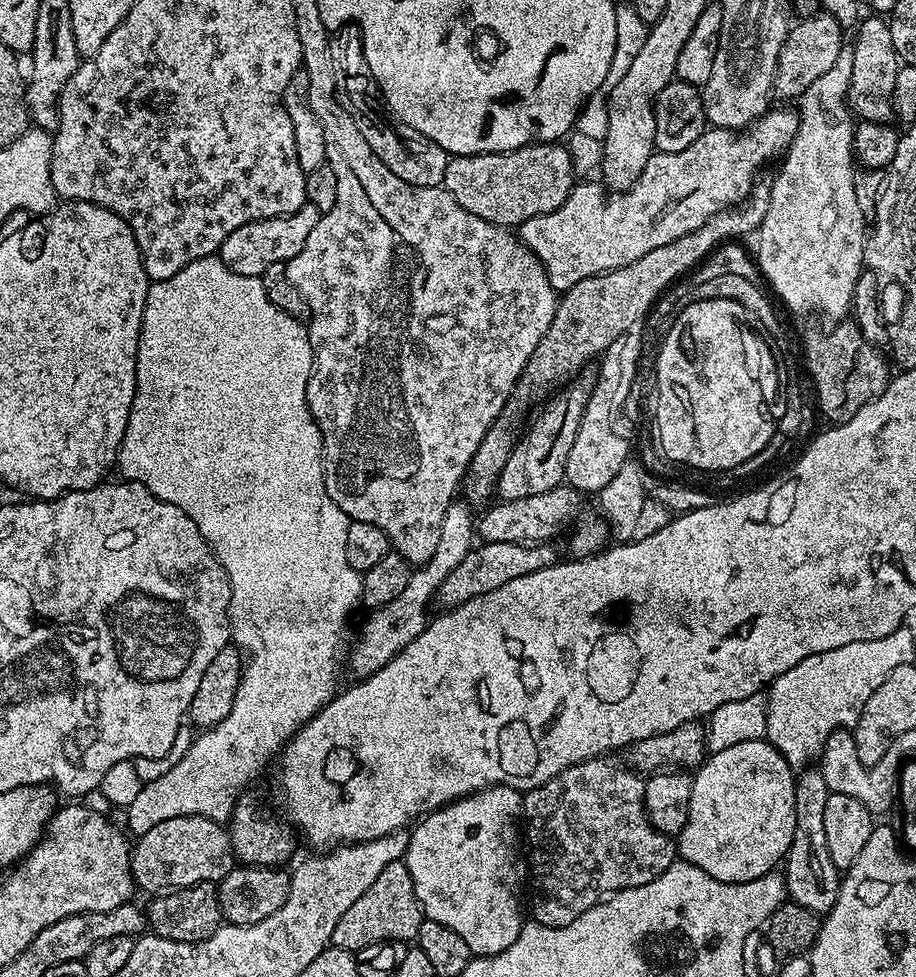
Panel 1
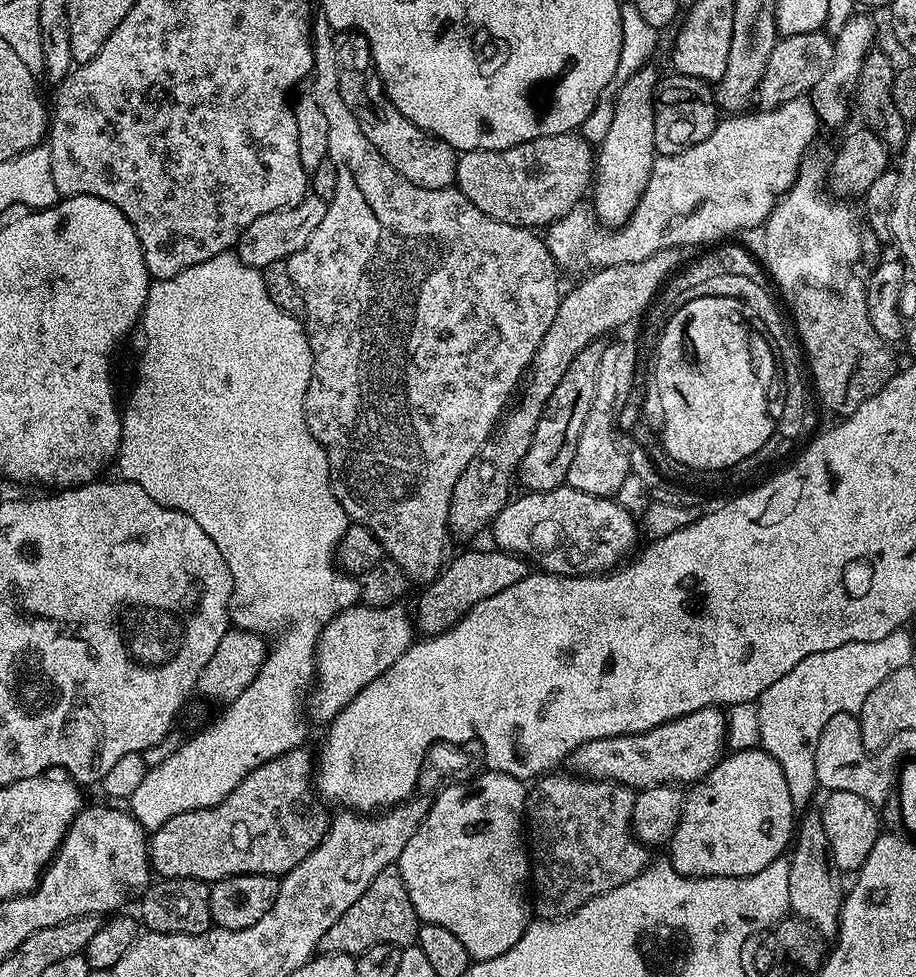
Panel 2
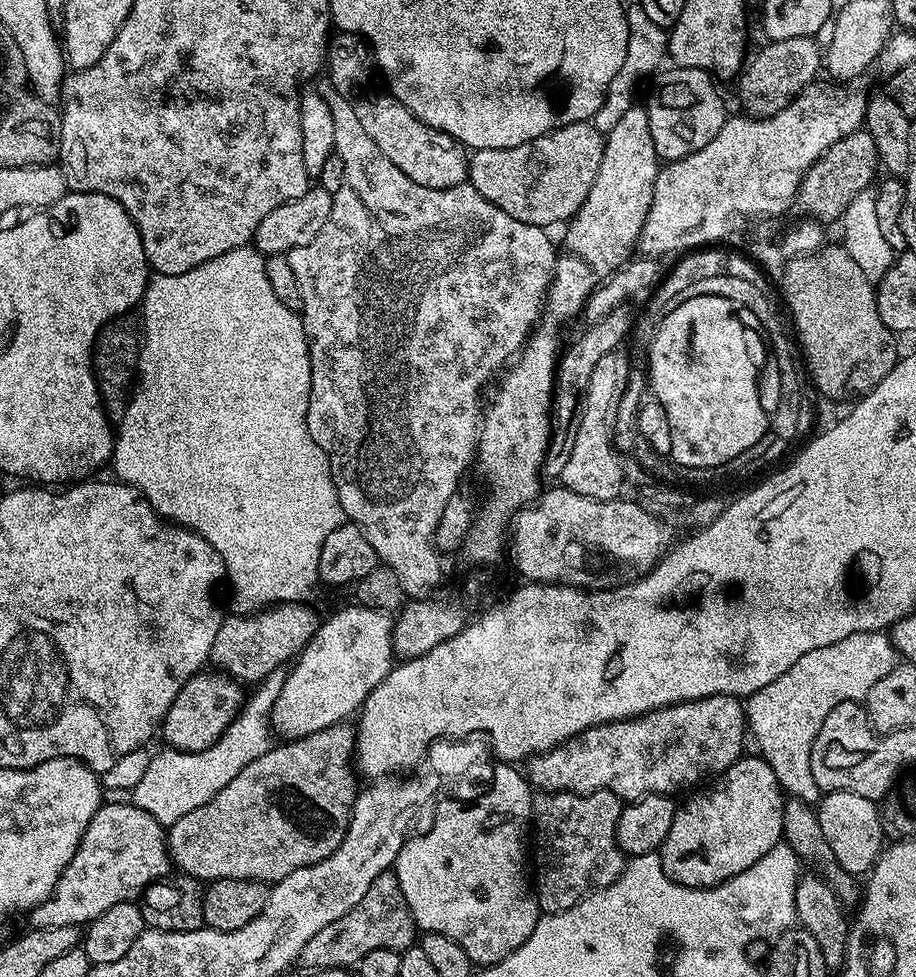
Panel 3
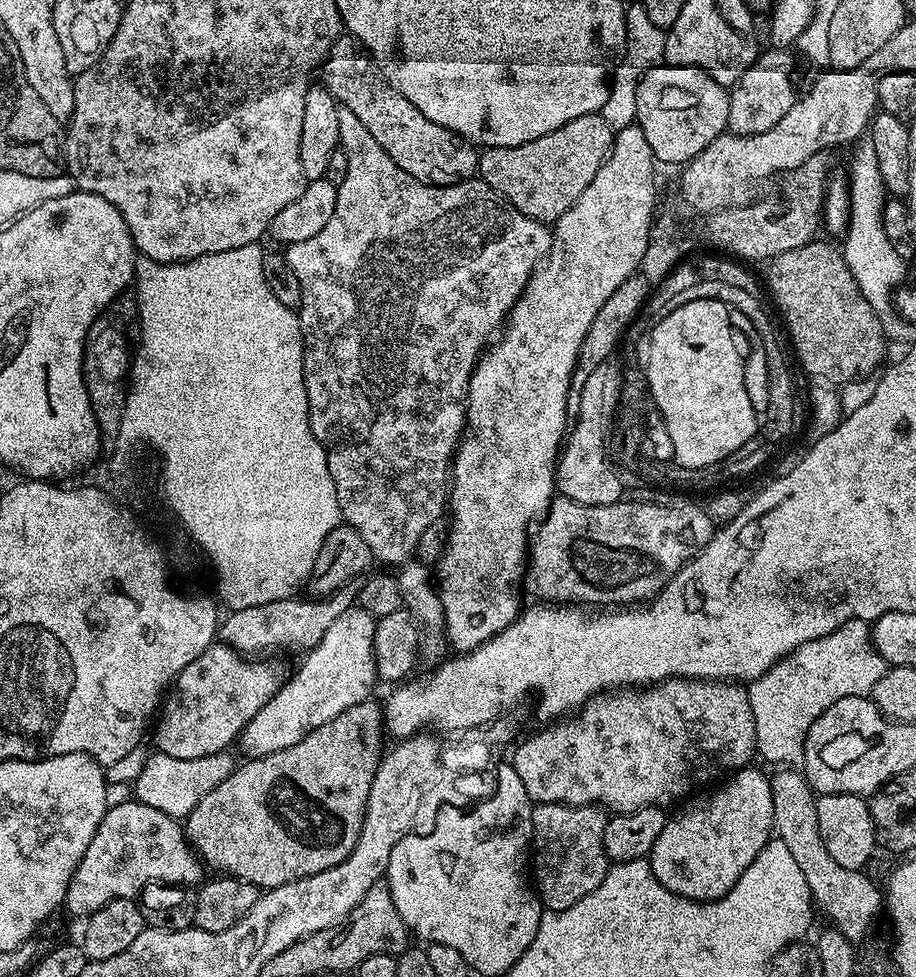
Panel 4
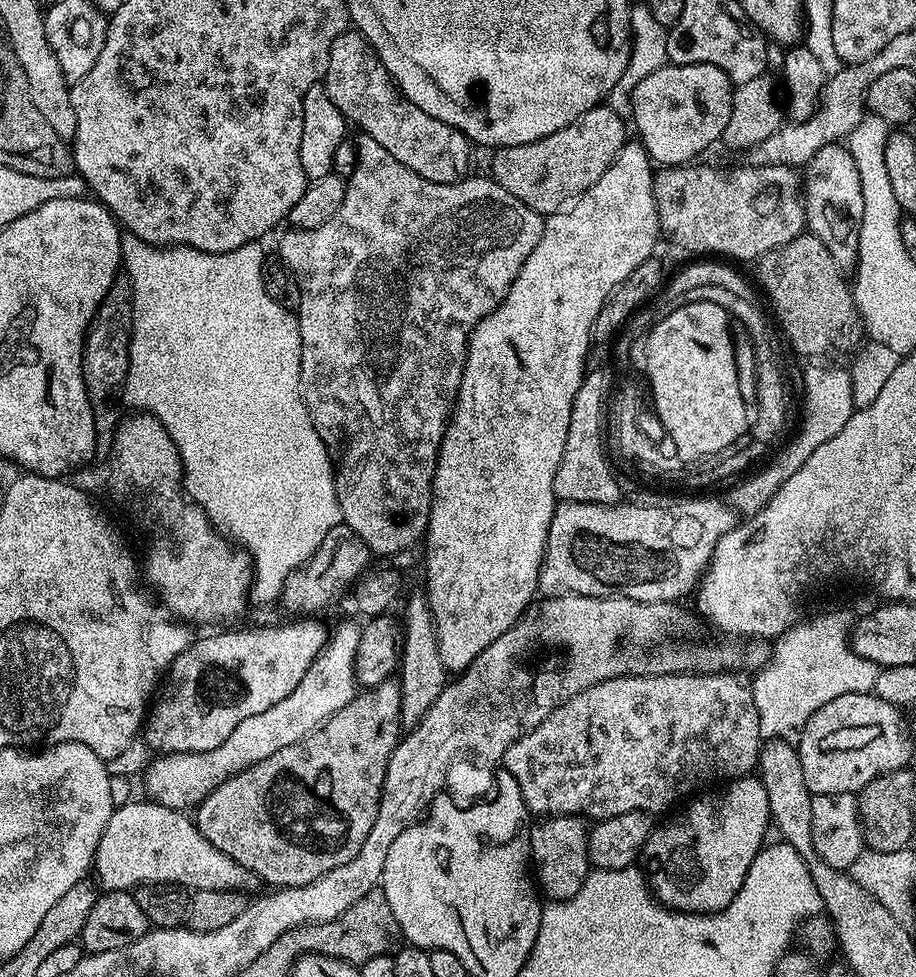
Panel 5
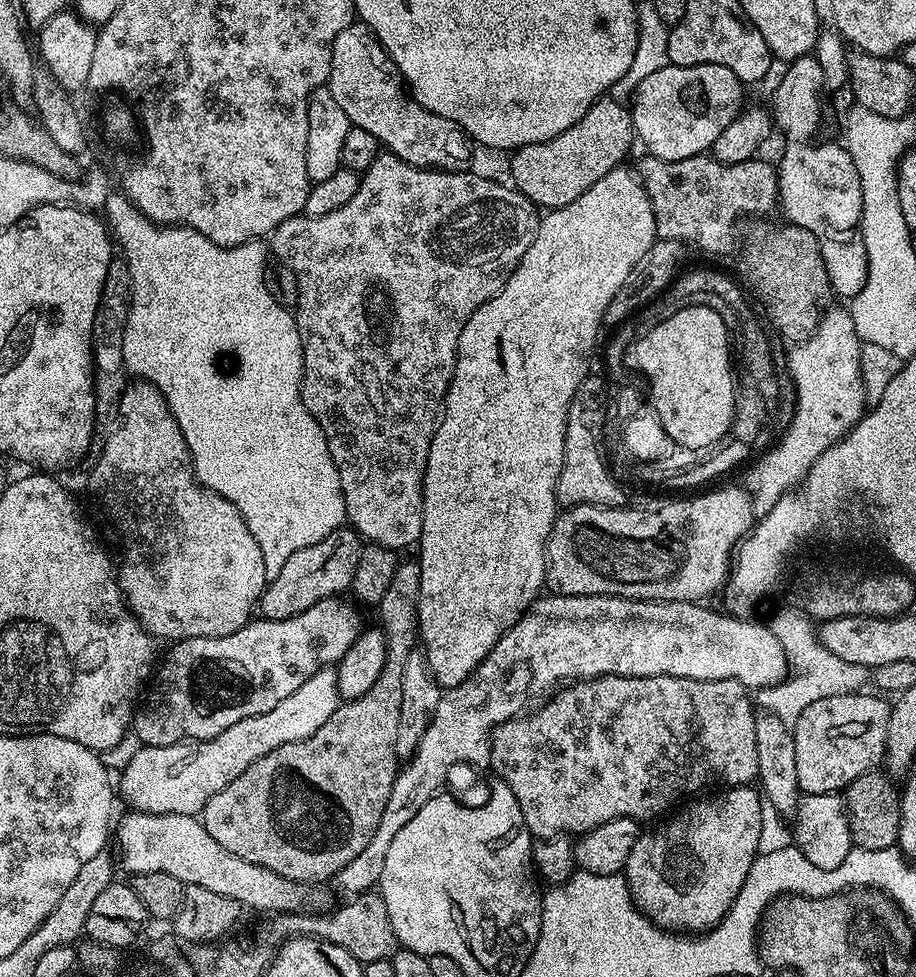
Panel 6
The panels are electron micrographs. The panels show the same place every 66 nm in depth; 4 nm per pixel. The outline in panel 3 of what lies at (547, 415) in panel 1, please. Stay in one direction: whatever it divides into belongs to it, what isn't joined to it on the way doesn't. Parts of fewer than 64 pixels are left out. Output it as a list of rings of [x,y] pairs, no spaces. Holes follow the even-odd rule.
[[[619,307],[606,314],[600,320],[589,323],[588,329],[572,345],[563,349],[556,368],[556,387],[552,400],[552,438],[548,442],[548,452],[544,456],[542,469],[545,477],[558,478],[562,470],[566,470],[566,462],[570,462],[570,450],[574,450],[574,438],[578,434],[578,426],[582,422],[582,410],[586,402],[586,390],[590,386],[590,378],[594,374],[594,366],[605,354],[617,351],[629,339],[634,323],[628,317],[628,308]]]

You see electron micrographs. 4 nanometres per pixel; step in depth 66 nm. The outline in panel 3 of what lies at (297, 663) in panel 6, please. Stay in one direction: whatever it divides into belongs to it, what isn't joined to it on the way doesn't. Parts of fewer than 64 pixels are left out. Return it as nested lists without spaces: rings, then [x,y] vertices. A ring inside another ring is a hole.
[[[201,670],[184,683],[182,690],[178,690],[178,698],[170,706],[170,710],[164,716],[162,725],[163,743],[169,748],[177,748],[183,752],[197,752],[206,750],[234,722],[234,718],[240,713],[246,699],[245,689],[241,681],[233,680],[231,676],[219,671]]]

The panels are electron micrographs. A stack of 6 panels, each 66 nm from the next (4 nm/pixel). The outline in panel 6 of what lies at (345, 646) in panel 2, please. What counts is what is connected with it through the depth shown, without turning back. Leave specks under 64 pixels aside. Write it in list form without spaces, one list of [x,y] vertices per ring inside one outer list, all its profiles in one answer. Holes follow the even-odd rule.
[[[331,667],[323,668],[314,674],[290,698],[278,702],[274,710],[266,710],[266,714],[258,714],[250,718],[242,718],[242,722],[234,722],[222,734],[209,740],[190,740],[170,746],[141,746],[138,754],[130,758],[130,762],[119,773],[118,792],[124,795],[129,809],[150,814],[182,814],[199,817],[204,811],[206,802],[218,794],[250,762],[258,762],[262,754],[270,754],[270,750],[278,750],[278,746],[286,746],[290,742],[298,742],[302,738],[310,738],[330,714],[340,707],[342,701],[336,685],[336,673]]]

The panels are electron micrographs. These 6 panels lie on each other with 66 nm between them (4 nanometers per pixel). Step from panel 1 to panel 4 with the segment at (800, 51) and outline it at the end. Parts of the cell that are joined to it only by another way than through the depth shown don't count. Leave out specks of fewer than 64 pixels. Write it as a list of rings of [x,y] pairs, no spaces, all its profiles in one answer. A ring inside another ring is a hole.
[[[775,46],[761,51],[756,60],[731,85],[728,93],[729,120],[727,131],[734,136],[762,134],[781,120],[798,99],[796,92],[796,60],[788,48]]]

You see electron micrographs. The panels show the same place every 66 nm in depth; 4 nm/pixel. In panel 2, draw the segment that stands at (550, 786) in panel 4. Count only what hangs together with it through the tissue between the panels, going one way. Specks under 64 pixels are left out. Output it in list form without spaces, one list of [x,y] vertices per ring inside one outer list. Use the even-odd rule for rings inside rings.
[[[713,706],[694,710],[694,714],[686,714],[682,718],[674,718],[665,724],[654,726],[648,732],[639,732],[629,736],[600,738],[584,744],[574,750],[570,757],[571,771],[585,778],[594,780],[613,780],[615,784],[625,784],[633,790],[652,788],[656,784],[673,786],[691,786],[697,780],[703,780],[710,770],[720,761],[726,752],[728,739],[728,717],[719,707]]]

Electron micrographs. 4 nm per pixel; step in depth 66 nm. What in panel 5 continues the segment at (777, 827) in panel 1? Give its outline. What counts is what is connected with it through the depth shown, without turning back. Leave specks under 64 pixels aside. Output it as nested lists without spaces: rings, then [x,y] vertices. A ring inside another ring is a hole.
[[[749,774],[725,783],[721,788],[724,788],[721,792],[705,791],[701,800],[693,799],[693,804],[685,812],[678,813],[673,820],[668,820],[665,824],[657,823],[644,847],[642,871],[648,877],[652,895],[674,912],[703,914],[720,912],[730,906],[730,902],[734,902],[734,894],[742,890],[742,882],[746,882],[746,874],[754,858],[766,843],[764,827],[769,827],[770,817],[766,790],[760,779]]]

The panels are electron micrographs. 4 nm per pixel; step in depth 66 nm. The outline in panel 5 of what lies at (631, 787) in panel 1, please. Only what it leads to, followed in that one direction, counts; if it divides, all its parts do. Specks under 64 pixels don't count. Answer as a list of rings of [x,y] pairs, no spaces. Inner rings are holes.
[[[546,816],[529,827],[528,846],[534,880],[549,901],[569,900],[578,894],[578,890],[582,890],[582,882],[586,882],[590,871],[589,831],[589,825],[579,816]]]

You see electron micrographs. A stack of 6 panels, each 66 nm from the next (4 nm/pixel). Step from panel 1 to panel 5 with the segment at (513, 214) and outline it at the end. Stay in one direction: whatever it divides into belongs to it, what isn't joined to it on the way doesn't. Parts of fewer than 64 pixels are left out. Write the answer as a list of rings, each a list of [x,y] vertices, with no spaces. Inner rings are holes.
[[[601,102],[595,108],[586,110],[586,114],[582,114],[574,122],[570,122],[570,126],[554,130],[554,134],[546,134],[546,138],[538,138],[522,146],[495,149],[491,153],[491,179],[495,180],[498,186],[502,186],[502,190],[514,194],[518,202],[530,206],[530,210],[541,214],[559,212],[575,202],[583,192],[590,190],[590,186],[594,186],[594,182],[598,182],[598,178],[602,178],[602,174],[606,174],[609,166],[616,161],[616,155],[629,139],[624,124],[626,124],[625,117],[619,116],[614,109],[608,107],[607,103]]]

